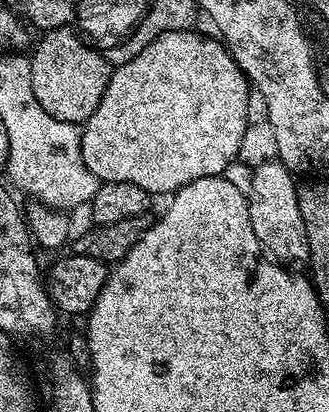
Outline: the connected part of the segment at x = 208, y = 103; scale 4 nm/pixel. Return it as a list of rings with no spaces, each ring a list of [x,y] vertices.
[[[194,29],[166,31],[160,37],[153,39],[147,47],[140,49],[140,53],[136,53],[136,57],[132,57],[132,61],[111,70],[108,89],[104,89],[104,97],[100,101],[96,113],[92,113],[92,117],[86,120],[82,131],[82,156],[86,167],[102,183],[131,183],[140,185],[140,189],[144,189],[152,197],[166,194],[169,196],[200,177],[222,175],[226,166],[237,160],[240,141],[244,141],[244,133],[248,120],[251,118],[251,116],[249,117],[250,95],[252,96],[250,81],[239,69],[237,61],[230,54],[225,42],[219,41],[217,38],[214,38],[215,40],[205,39],[196,32],[197,30]]]

